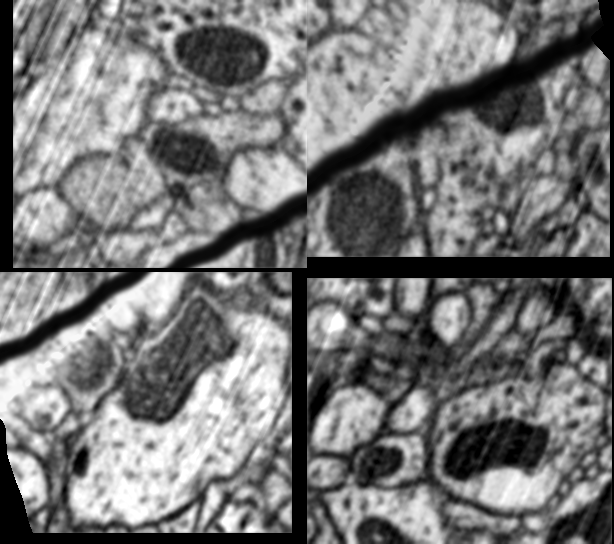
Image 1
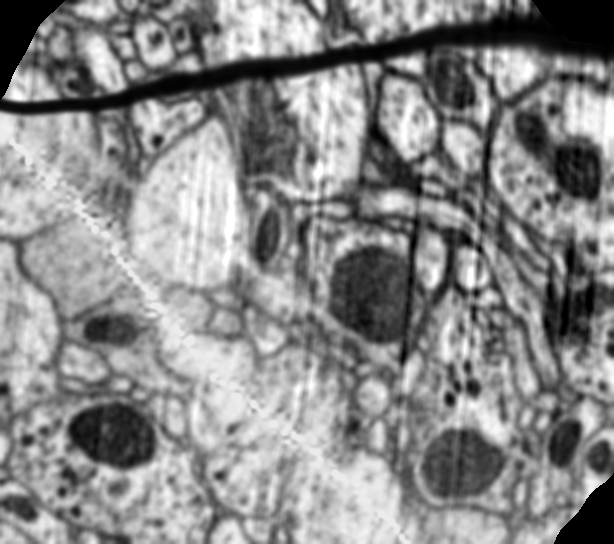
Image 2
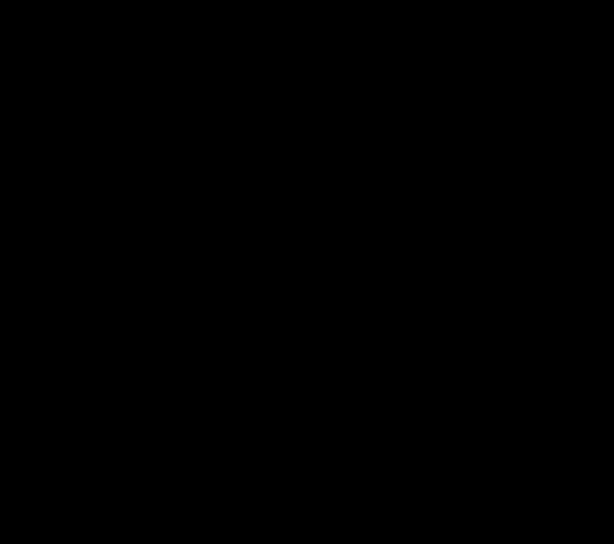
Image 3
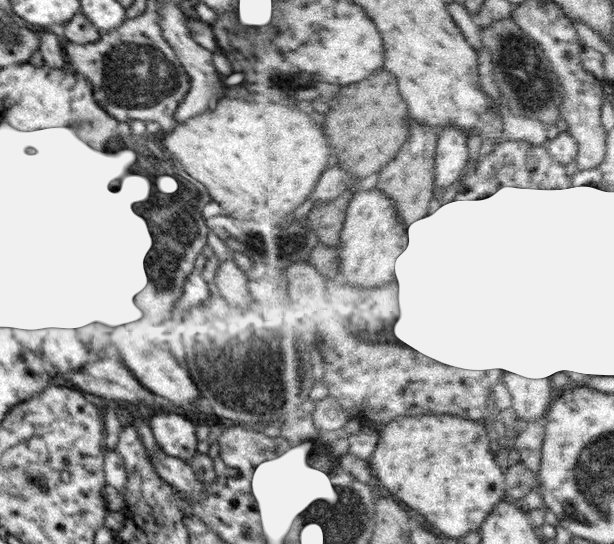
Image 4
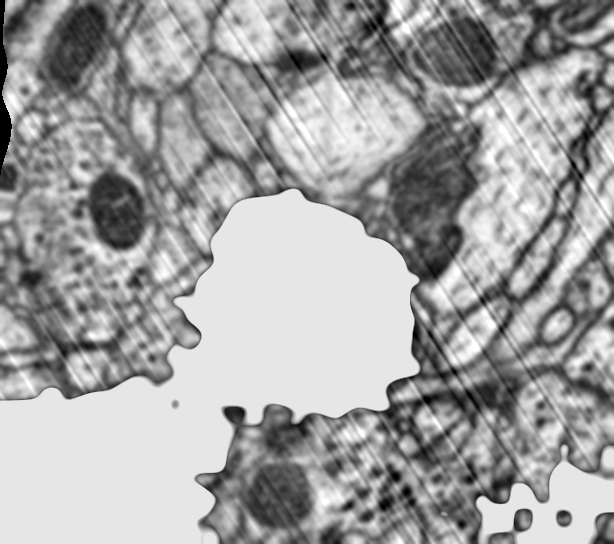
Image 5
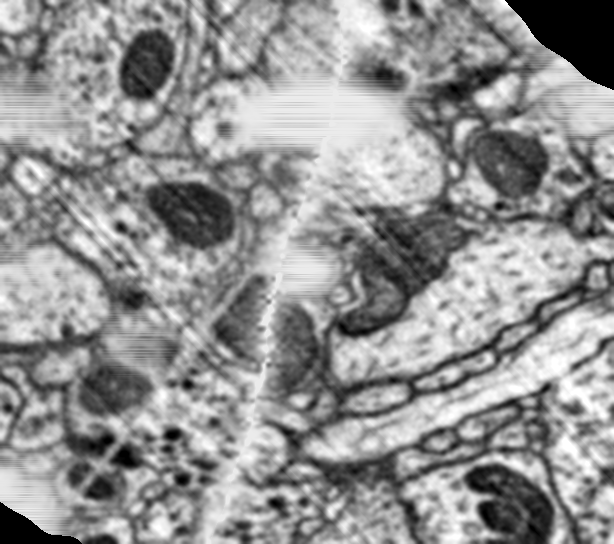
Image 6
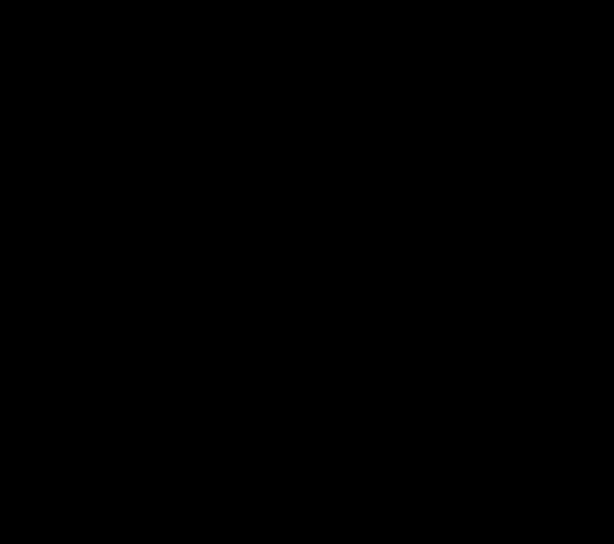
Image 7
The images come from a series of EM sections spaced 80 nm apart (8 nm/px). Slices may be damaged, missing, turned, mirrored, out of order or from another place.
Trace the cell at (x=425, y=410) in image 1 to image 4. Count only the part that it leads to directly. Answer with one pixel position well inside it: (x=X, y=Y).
(x=63, y=349)

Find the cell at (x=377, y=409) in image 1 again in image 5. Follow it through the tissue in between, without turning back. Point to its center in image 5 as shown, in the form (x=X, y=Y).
(x=536, y=260)

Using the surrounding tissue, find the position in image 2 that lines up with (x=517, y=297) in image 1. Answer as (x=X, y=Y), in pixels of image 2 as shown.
(x=525, y=311)

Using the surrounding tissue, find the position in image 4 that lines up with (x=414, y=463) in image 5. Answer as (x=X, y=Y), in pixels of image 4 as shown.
(x=198, y=483)

